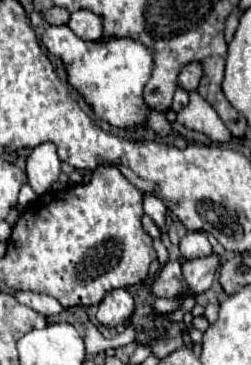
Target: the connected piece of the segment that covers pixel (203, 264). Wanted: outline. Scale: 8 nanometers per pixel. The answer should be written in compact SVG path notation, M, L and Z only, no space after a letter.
M217 254L205 256L205 258L197 258L197 260L185 260L183 262L183 280L187 284L187 294L201 294L205 292L219 268L221 260Z

